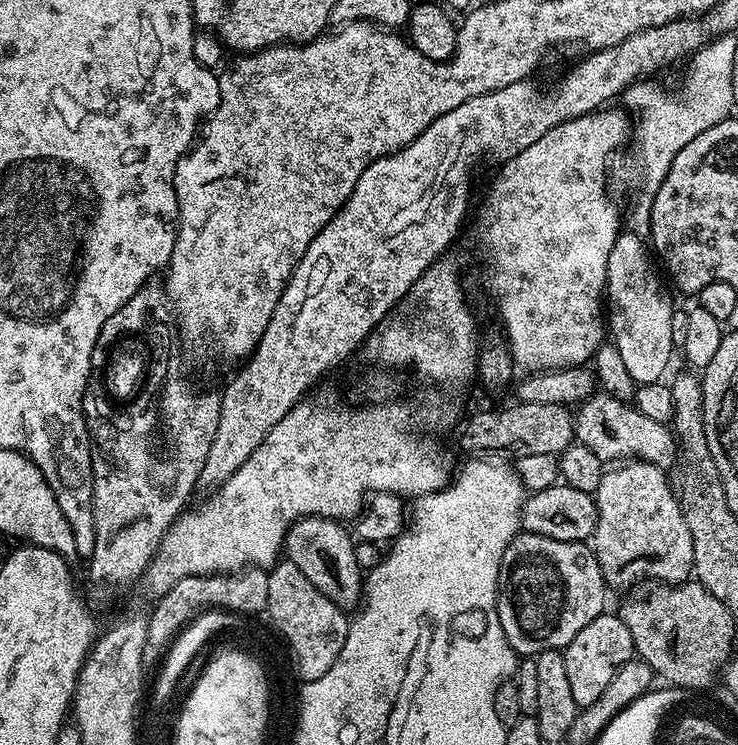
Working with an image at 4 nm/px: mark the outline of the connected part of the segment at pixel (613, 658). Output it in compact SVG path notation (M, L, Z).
M605 614L594 618L590 626L582 626L578 634L563 649L566 662L566 679L570 681L570 691L574 694L577 709L590 706L606 694L610 682L619 674L621 666L633 659L634 649L630 630L620 621L619 615Z

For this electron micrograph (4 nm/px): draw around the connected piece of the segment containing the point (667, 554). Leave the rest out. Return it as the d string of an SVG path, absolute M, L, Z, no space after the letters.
M635 458L609 468L594 493L596 525L590 537L605 585L612 589L632 588L643 580L664 586L685 583L694 572L694 542L669 473L661 465Z

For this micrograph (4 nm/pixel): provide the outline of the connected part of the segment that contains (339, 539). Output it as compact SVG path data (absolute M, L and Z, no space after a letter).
M304 516L290 526L282 552L287 563L298 566L298 570L302 570L302 574L306 574L306 578L310 578L310 582L330 598L330 602L339 608L352 610L361 603L364 581L362 569L355 561L353 537L342 527L341 523L327 520L324 516Z

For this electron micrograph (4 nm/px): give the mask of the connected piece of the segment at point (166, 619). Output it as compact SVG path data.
M247 567L242 572L221 574L218 576L187 576L170 590L166 590L155 601L152 612L147 613L146 646L142 646L142 662L146 666L156 666L161 663L168 652L168 648L176 640L176 636L193 619L209 609L223 609L226 612L263 613L268 607L270 586L268 585L268 572L262 568Z

